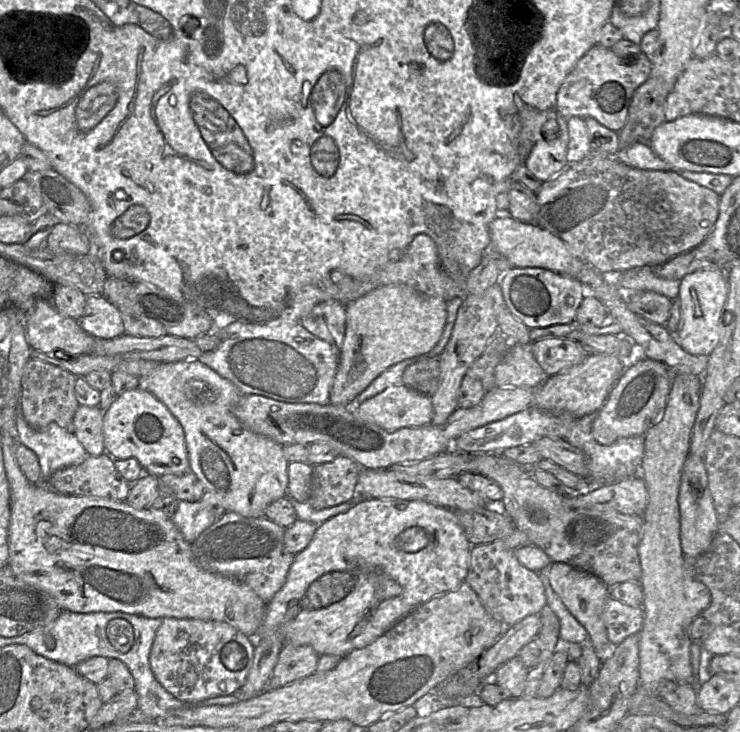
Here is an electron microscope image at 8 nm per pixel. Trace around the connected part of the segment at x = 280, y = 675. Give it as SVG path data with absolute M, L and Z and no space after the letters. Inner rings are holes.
M286 644L268 683L268 689L282 688L316 673L320 655L310 646Z

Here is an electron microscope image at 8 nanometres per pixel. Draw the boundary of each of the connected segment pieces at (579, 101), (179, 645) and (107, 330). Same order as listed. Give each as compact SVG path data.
M596 45L584 54L567 75L556 95L556 109L566 119L592 117L610 130L619 132L628 118L634 91L651 75L651 57L640 52L621 58L612 49Z
M164 618L150 652L150 667L159 683L174 697L192 704L217 696L229 696L240 689L254 661L256 639L249 638L225 622Z
M103 295L86 296L86 305L79 325L95 338L112 339L125 334L120 310Z

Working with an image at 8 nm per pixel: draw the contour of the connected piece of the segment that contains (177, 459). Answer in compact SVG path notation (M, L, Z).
M144 388L125 391L104 411L105 453L114 460L135 458L144 473L161 477L190 471L185 433L181 423L167 406Z

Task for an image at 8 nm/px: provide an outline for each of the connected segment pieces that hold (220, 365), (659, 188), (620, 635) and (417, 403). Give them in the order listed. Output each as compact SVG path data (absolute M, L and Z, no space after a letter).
M235 320L219 330L219 337L219 346L215 350L203 352L198 360L232 382L241 394L260 395L284 403L329 404L339 351L312 335L300 322L247 324Z
M614 155L588 156L581 162L568 165L566 169L542 183L536 194L539 212L535 224L560 238L578 258L594 267L603 275L621 274L639 267L658 267L673 257L697 247L714 228L719 214L720 195L709 188L687 180L677 171L642 170L628 166Z
M610 597L605 603L603 621L613 647L621 644L630 635L639 633L643 619L643 607L627 606Z
M405 385L391 386L352 410L353 415L387 432L402 428L422 427L431 423L431 397Z

